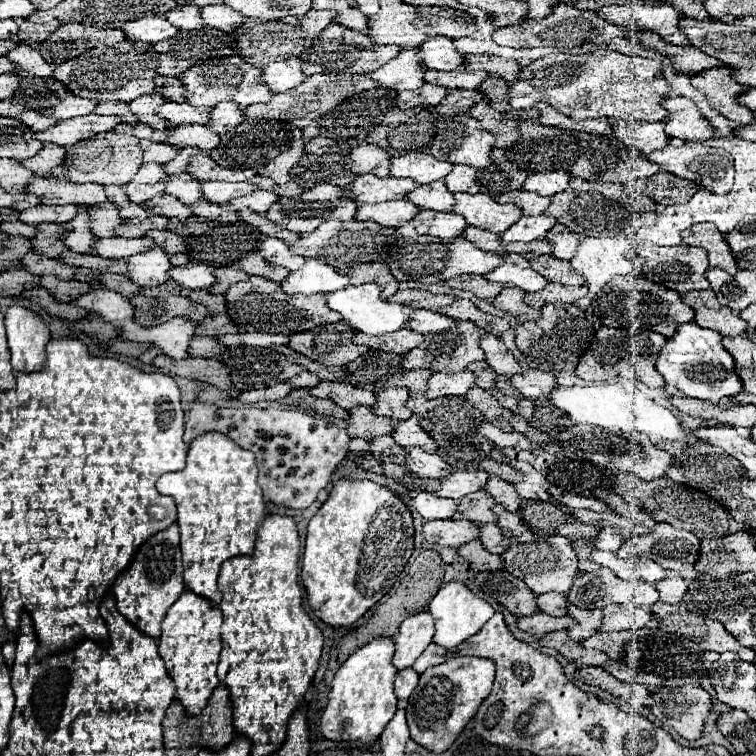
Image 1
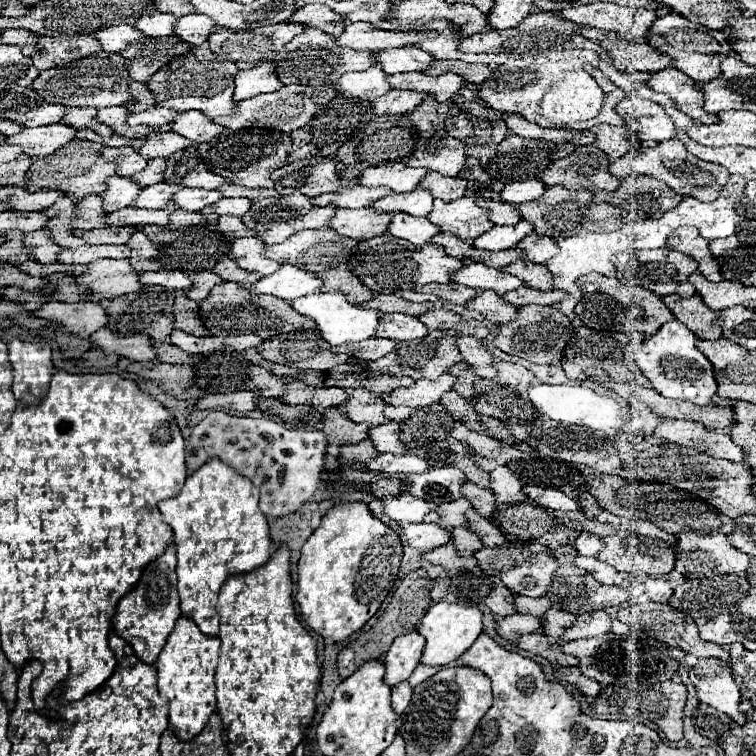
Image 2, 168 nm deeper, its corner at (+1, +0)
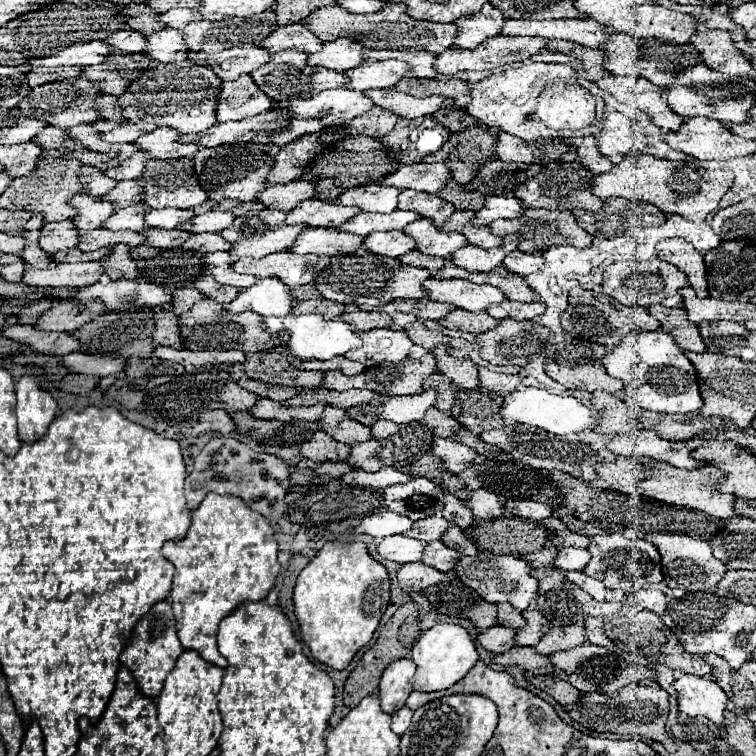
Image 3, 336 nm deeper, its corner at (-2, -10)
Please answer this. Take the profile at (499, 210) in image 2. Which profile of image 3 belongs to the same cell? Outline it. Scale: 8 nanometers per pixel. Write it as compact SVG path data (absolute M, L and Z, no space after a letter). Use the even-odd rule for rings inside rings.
M468 222L460 232L466 236L468 244L478 246L478 248L494 248L494 246L502 244L502 238L500 236L494 236L488 226L472 226Z

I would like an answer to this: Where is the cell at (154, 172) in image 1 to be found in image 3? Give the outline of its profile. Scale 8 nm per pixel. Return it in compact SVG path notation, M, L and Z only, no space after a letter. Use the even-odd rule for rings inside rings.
M76 194L72 198L72 206L76 208L76 216L72 218L76 230L100 228L100 224L114 214L114 204L96 202L96 198L88 194Z

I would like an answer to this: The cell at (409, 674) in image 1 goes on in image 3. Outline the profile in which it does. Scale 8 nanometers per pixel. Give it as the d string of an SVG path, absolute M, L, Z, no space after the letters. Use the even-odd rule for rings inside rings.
M400 708L400 710L396 710L394 712L394 716L392 716L392 730L398 734L398 736L402 736L404 732L406 732L406 728L410 726L410 718L412 718L412 710L410 708Z

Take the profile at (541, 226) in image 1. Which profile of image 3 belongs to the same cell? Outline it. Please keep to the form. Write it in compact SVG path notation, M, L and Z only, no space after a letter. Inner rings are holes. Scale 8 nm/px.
M510 234L510 236L504 236L504 240L498 248L484 250L484 248L476 248L476 246L464 246L464 248L460 248L460 252L454 252L450 256L450 260L468 272L490 272L504 260L504 256L508 252L516 250L516 246L518 246L518 236Z

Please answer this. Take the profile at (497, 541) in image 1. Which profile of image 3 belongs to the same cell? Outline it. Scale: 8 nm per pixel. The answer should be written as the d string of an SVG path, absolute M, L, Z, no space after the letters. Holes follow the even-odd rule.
M436 540L436 542L426 544L422 562L426 566L432 566L432 568L440 570L440 572L446 572L446 570L454 568L454 564L458 562L458 558L460 558L460 552L454 552L452 548L446 548L440 540Z

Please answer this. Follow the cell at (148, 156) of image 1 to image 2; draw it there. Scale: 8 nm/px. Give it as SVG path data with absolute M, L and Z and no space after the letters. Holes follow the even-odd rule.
M125 146L125 148L103 148L103 156L107 160L115 160L119 162L119 176L133 176L137 172L141 172L147 166L147 158L141 158L141 154L137 154L135 148Z

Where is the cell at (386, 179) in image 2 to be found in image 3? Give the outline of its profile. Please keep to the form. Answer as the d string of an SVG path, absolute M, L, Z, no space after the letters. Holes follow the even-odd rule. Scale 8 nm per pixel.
M364 184L352 190L346 190L338 196L338 204L344 206L356 206L364 212L394 212L398 204L398 194L402 190L392 186L380 186L380 184Z

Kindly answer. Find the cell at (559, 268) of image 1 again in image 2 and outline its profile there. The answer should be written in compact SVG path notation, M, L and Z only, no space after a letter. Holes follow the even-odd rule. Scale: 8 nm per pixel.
M519 258L511 266L505 266L503 270L519 276L531 288L539 288L539 290L553 288L553 274L549 274L549 268L537 262L529 262L529 258Z

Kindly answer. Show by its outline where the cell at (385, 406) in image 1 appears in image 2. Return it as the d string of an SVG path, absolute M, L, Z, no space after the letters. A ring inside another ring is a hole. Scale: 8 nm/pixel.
M359 388L359 390L353 390L349 402L341 404L339 408L345 410L353 422L367 422L367 424L377 426L389 420L383 414L387 406L389 404L385 402L385 394L377 394L377 392Z

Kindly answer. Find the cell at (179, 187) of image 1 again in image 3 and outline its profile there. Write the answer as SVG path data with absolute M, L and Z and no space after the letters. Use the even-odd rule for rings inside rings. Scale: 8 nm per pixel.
M138 202L134 206L128 206L128 208L122 208L122 210L116 210L112 214L112 218L108 218L102 224L102 228L140 232L142 226L144 226L144 212L148 212L148 206L142 204L142 202Z

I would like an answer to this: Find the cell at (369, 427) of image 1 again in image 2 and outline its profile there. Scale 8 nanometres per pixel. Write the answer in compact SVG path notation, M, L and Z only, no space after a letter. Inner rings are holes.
M331 406L323 414L323 432L327 434L329 444L357 444L369 438L369 428L365 422L355 424L351 418L345 418L345 412L337 406Z

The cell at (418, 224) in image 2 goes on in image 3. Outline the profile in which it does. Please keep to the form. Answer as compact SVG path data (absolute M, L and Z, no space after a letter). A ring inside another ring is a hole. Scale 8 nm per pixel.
M390 230L390 232L372 232L364 238L364 246L368 252L372 254L380 254L380 256L390 256L390 258L398 258L410 250L416 248L414 240L410 236L406 236L404 232L398 230Z

